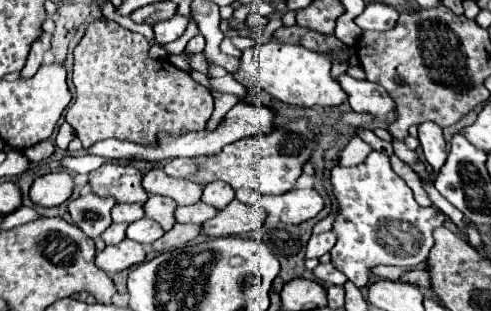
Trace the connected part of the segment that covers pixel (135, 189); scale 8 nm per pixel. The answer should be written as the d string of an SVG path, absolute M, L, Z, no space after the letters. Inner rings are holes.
M106 162L98 170L90 172L92 192L98 196L114 196L118 202L140 202L148 200L142 188L142 172L130 164Z

